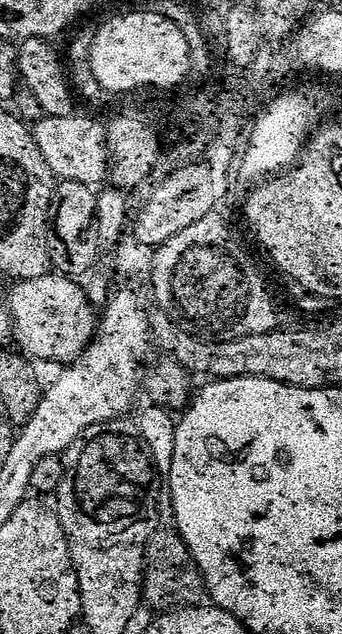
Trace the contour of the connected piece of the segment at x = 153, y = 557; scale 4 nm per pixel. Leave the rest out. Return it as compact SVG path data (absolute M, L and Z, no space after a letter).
M153 529L144 546L142 598L156 612L171 612L181 606L194 606L205 601L204 573L198 568L190 548L175 529Z

